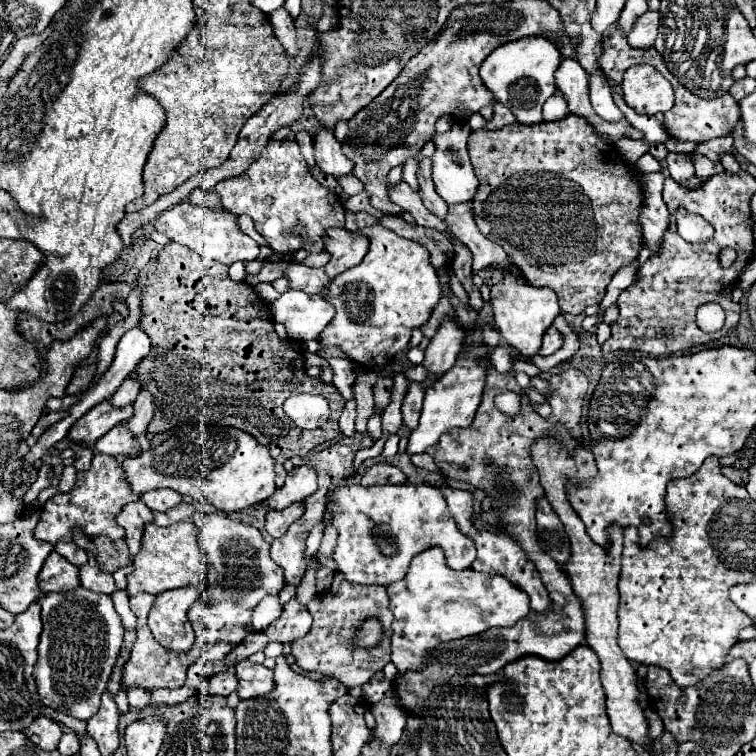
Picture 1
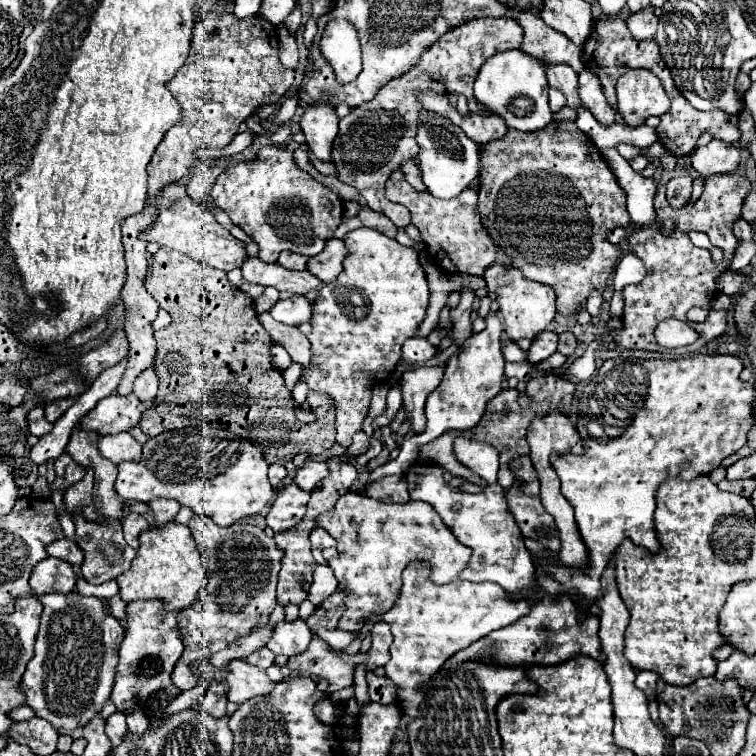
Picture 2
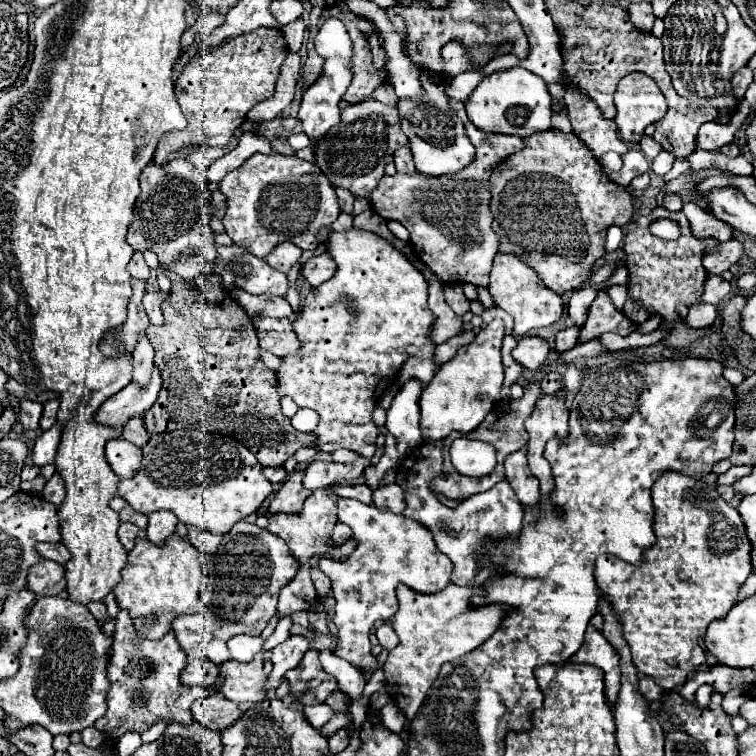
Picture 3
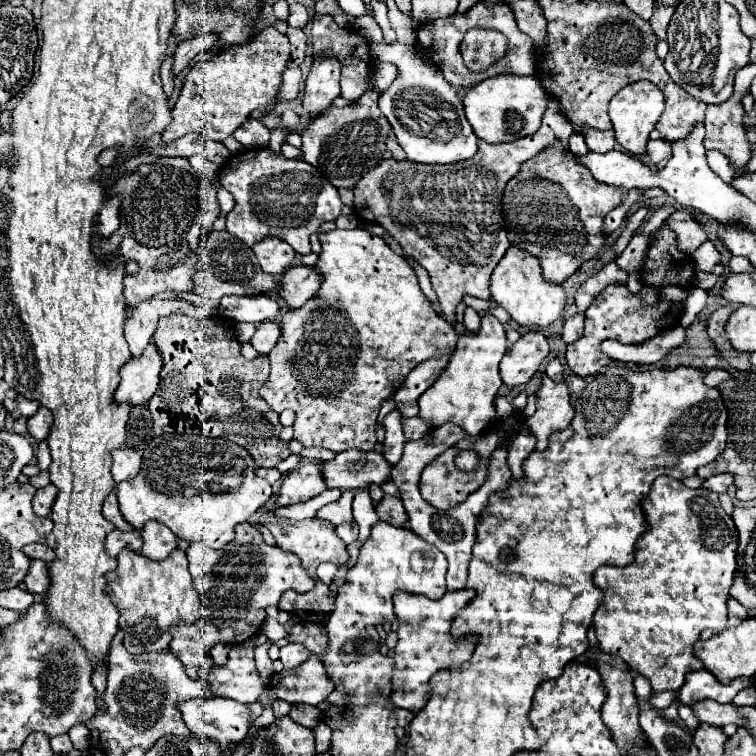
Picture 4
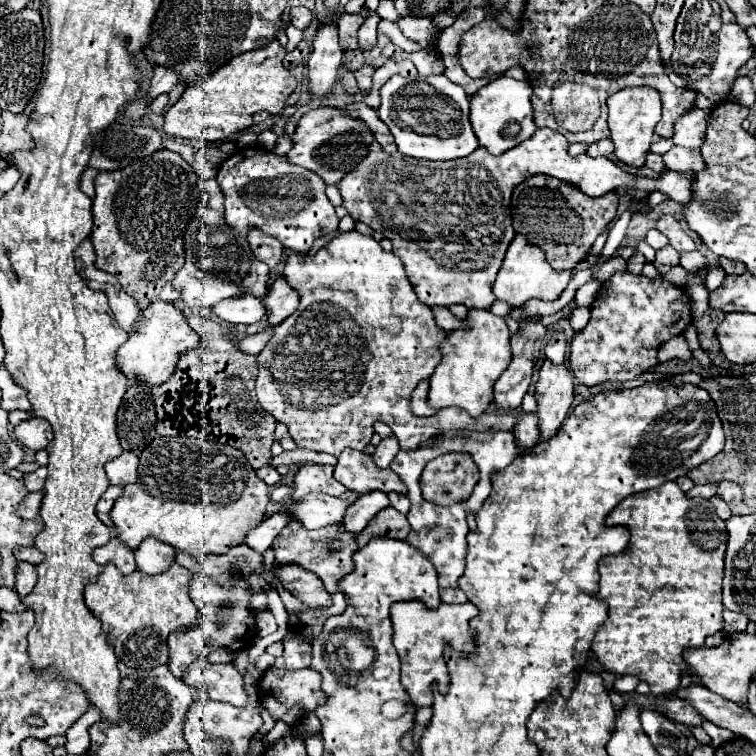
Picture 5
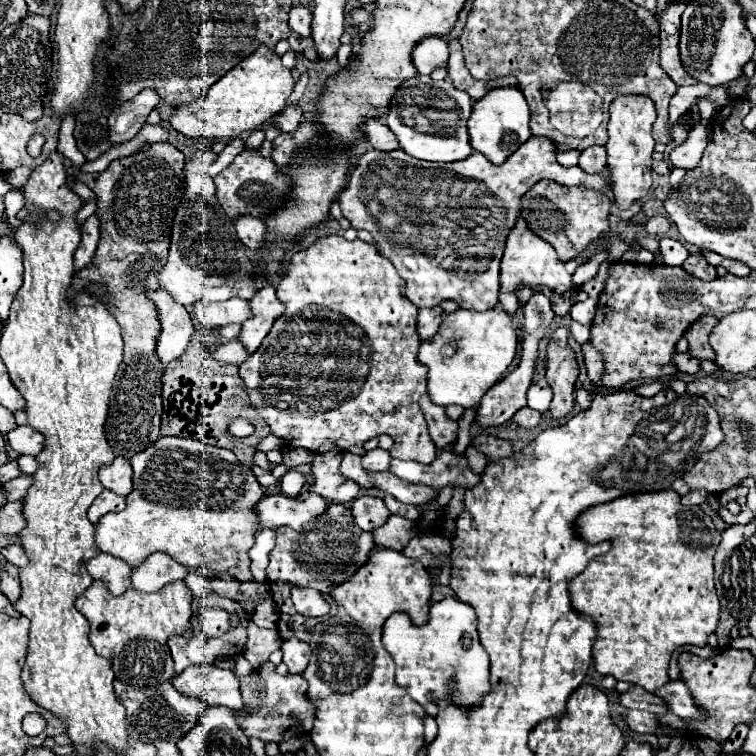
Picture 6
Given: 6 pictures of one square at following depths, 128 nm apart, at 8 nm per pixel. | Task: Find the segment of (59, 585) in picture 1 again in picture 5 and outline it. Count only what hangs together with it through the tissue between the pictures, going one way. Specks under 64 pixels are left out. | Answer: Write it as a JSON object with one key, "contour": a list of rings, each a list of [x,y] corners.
{"contour":[[[20,562],[16,566],[16,586],[14,586],[16,594],[24,598],[26,594],[32,592],[34,586],[36,586],[36,568],[28,562]]]}

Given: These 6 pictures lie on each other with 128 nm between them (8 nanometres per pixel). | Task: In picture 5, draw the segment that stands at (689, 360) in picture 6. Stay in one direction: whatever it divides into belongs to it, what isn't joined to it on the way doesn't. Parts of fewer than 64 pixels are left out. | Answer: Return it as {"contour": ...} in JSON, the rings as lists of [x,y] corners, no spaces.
{"contour":[[[680,334],[680,336],[674,336],[672,340],[668,340],[660,350],[658,350],[658,360],[660,362],[668,362],[668,360],[684,360],[688,362],[692,358],[692,352],[686,344],[686,338]]]}

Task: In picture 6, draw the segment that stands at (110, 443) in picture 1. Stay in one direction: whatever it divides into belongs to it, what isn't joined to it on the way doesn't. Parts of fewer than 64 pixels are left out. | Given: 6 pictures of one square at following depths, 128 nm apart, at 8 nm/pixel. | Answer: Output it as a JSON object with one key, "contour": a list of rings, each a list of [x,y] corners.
{"contour":[[[122,456],[114,458],[110,466],[102,468],[98,478],[106,490],[116,492],[118,496],[128,496],[132,492],[132,466]]]}

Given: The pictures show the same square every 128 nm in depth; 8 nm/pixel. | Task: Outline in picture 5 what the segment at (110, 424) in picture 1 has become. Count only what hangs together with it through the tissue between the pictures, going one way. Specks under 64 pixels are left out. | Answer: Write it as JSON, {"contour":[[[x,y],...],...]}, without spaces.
{"contour":[[[152,302],[136,322],[136,328],[130,332],[128,340],[118,348],[118,368],[128,378],[142,378],[148,386],[166,382],[176,370],[178,358],[192,350],[198,344],[196,332],[186,322],[180,308],[170,302]]]}

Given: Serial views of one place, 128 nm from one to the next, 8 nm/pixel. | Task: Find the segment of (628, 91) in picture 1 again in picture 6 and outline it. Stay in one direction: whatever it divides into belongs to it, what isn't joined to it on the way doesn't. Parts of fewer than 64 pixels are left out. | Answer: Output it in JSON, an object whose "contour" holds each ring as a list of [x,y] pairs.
{"contour":[[[620,96],[610,106],[608,120],[608,170],[610,170],[610,188],[614,192],[614,202],[620,210],[626,210],[634,202],[642,200],[652,184],[652,124],[656,120],[654,102],[648,96]]]}

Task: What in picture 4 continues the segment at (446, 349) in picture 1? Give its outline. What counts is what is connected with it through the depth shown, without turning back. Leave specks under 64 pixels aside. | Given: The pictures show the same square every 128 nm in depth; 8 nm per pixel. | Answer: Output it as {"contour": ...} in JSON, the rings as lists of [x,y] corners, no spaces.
{"contour":[[[392,410],[390,414],[386,414],[384,418],[384,428],[386,428],[386,440],[384,440],[384,448],[382,448],[382,456],[384,460],[394,466],[400,456],[402,456],[402,448],[404,448],[404,432],[402,432],[402,414],[398,410]]]}

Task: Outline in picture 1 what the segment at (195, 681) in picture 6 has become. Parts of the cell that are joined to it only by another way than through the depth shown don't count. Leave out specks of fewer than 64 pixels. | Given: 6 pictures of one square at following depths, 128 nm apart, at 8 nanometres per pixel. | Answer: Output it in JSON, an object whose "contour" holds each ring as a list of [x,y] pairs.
{"contour":[[[242,660],[236,664],[238,678],[238,698],[248,700],[254,696],[262,696],[274,690],[274,674],[262,664],[252,664],[250,660]]]}

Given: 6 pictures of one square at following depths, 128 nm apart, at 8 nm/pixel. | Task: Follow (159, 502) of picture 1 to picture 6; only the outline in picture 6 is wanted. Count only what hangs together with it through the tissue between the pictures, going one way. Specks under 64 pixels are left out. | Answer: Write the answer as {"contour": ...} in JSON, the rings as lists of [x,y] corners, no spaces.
{"contour":[[[156,552],[148,556],[146,562],[136,568],[136,572],[132,572],[132,588],[138,592],[158,592],[170,582],[184,580],[186,574],[188,568],[168,558],[166,554]]]}

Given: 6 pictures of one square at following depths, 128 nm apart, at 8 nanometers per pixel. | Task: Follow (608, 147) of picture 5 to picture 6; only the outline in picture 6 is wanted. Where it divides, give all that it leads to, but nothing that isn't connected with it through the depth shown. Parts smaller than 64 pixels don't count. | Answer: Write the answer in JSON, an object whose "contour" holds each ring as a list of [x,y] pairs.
{"contour":[[[590,146],[580,154],[578,166],[588,174],[598,174],[606,168],[606,148],[604,146]]]}

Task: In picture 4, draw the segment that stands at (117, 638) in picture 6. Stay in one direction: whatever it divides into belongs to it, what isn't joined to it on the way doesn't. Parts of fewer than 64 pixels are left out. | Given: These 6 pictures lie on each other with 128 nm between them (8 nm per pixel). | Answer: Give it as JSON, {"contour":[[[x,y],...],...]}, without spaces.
{"contour":[[[174,550],[166,560],[154,562],[136,552],[120,552],[118,568],[106,574],[106,594],[120,612],[120,628],[124,630],[124,648],[132,654],[164,652],[170,644],[170,628],[176,624],[192,624],[200,618],[200,598],[192,586],[188,560],[182,550]]]}

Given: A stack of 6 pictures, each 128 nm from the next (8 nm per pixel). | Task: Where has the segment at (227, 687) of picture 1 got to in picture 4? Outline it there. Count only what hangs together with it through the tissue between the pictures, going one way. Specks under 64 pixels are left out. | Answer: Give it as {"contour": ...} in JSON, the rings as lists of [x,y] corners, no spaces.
{"contour":[[[202,696],[202,698],[192,698],[180,704],[180,712],[184,716],[184,724],[188,726],[188,730],[202,738],[202,740],[212,740],[220,746],[220,752],[224,754],[230,746],[238,744],[244,740],[244,736],[248,734],[250,728],[250,710],[248,706],[236,702],[236,700],[228,700],[228,698],[216,698],[216,696]]]}

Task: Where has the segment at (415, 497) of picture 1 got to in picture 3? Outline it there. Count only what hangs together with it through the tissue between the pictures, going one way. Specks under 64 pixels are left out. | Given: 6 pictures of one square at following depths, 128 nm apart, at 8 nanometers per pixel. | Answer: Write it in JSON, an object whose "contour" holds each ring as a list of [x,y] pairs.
{"contour":[[[340,498],[336,502],[336,508],[338,522],[352,528],[358,546],[346,562],[320,562],[320,570],[332,580],[332,590],[336,598],[334,624],[338,628],[338,646],[334,654],[354,664],[368,682],[378,668],[378,660],[372,656],[368,634],[374,622],[386,622],[398,611],[398,584],[402,582],[422,594],[444,590],[450,584],[452,562],[448,560],[448,556],[438,552],[430,530],[426,530],[416,520],[408,520],[406,516],[366,506],[352,498]]]}

